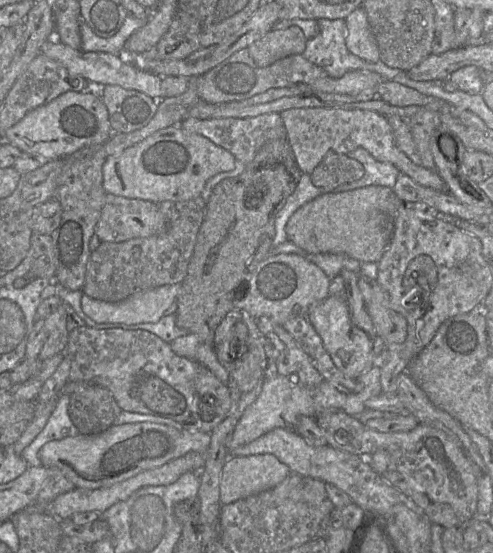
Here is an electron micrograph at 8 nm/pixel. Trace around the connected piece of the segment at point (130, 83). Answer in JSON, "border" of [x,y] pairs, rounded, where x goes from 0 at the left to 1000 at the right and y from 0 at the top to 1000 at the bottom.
{"border":[[[110,69],[95,72],[83,83],[81,96],[122,112],[142,136],[164,137],[191,157],[237,154],[254,161],[288,166],[318,183],[331,177],[327,157],[329,139],[278,123],[268,114],[268,101],[272,99],[241,101],[237,98],[209,94],[172,94],[164,89],[148,89]]]}

